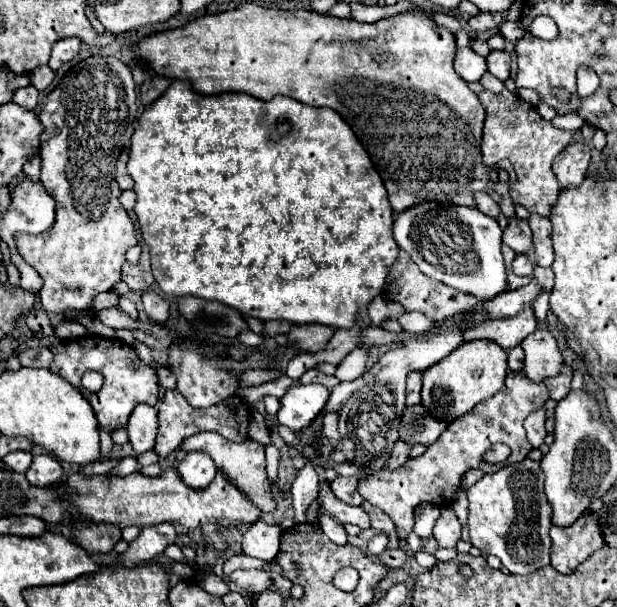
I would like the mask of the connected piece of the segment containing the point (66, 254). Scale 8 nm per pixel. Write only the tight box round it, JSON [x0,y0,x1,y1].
[18,62,136,316]

